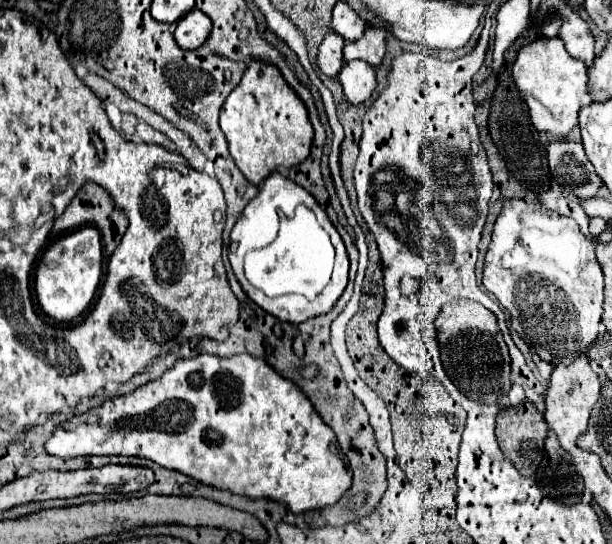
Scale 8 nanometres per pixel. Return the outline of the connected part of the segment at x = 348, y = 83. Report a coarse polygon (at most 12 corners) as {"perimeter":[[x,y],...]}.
{"perimeter":[[349,61],[337,75],[351,105],[367,101],[377,85],[365,61]]}

